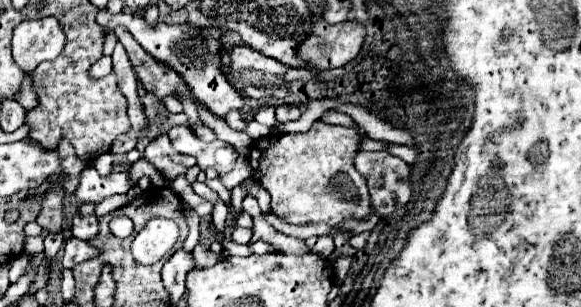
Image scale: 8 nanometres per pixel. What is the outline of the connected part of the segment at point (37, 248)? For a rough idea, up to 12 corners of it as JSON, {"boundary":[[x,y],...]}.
{"boundary":[[26,237],[24,254],[44,252],[45,237]]}

